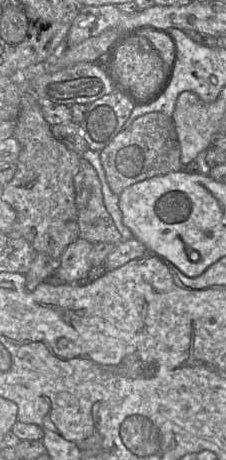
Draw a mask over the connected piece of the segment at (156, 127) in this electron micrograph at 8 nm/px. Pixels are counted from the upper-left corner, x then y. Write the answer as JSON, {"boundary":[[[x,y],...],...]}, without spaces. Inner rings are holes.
{"boundary":[[[150,112],[139,116],[127,129],[121,130],[99,154],[107,183],[118,196],[130,185],[177,172],[184,167],[174,122],[172,117],[163,112]]]}

